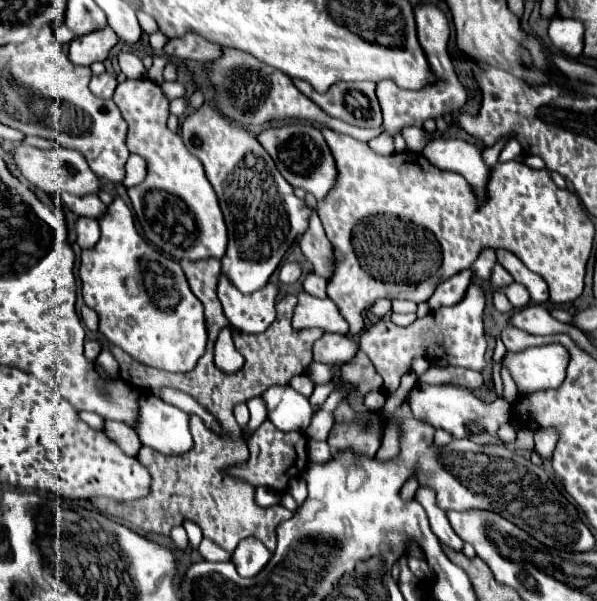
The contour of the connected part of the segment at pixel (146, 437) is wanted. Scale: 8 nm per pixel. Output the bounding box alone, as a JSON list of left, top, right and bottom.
[136,395,194,455]

